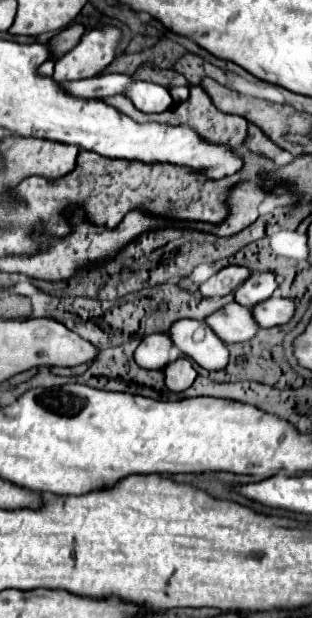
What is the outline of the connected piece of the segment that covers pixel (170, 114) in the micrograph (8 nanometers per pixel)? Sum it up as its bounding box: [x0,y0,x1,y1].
[104,85,248,149]

